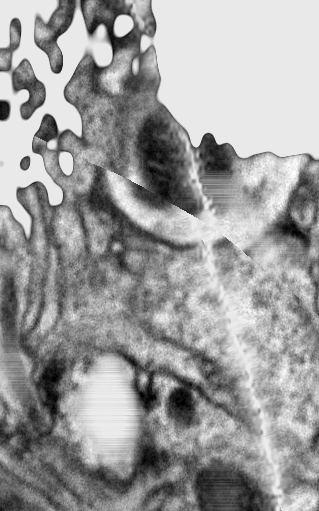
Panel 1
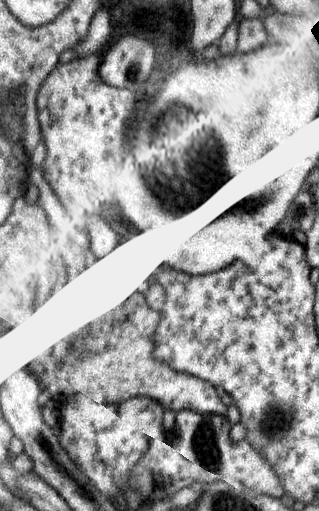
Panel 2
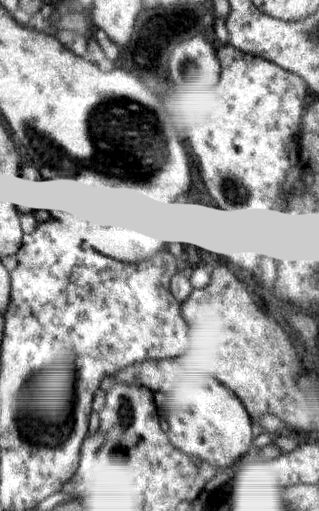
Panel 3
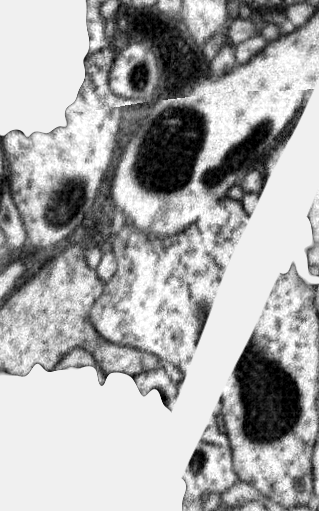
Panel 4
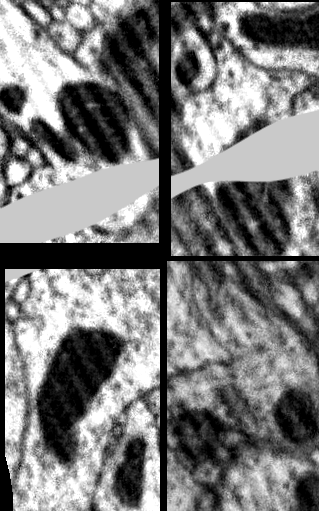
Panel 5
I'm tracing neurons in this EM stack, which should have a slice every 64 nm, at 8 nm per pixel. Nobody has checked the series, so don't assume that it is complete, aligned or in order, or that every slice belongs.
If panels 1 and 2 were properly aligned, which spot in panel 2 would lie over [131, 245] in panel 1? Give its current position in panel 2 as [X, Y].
[156, 282]

